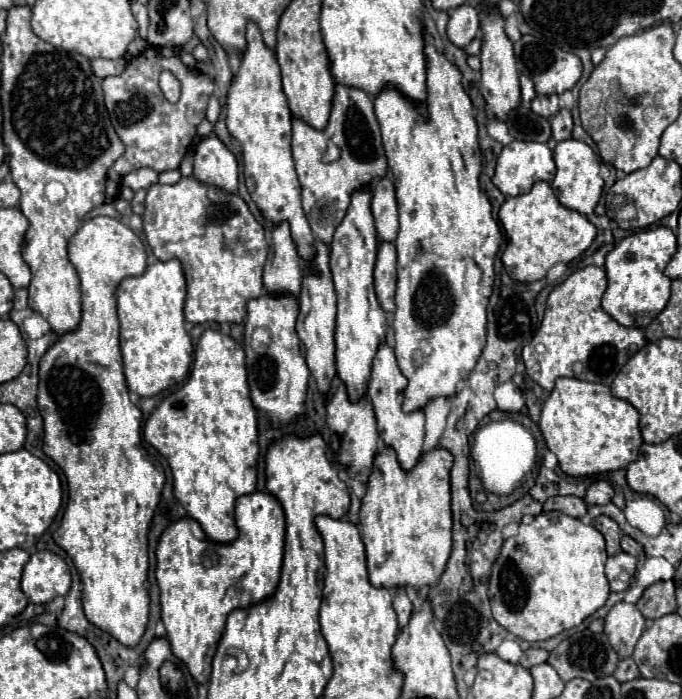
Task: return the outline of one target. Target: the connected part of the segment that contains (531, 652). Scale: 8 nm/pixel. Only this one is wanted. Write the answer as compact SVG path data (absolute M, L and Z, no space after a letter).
M527 649L525 657L529 661L529 667L533 667L533 665L539 665L539 663L545 663L547 657L549 657L549 653L543 651L543 649Z

